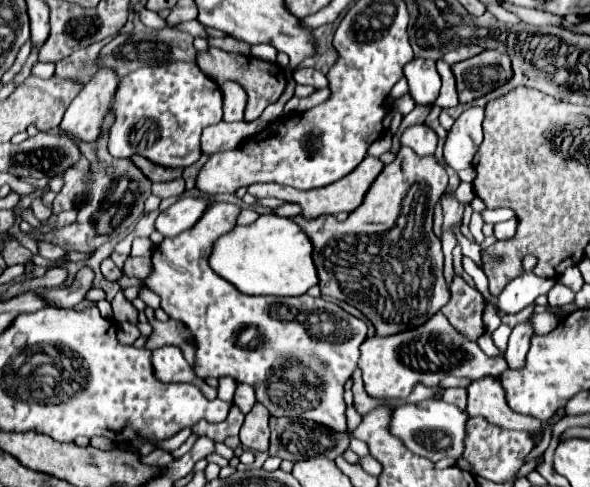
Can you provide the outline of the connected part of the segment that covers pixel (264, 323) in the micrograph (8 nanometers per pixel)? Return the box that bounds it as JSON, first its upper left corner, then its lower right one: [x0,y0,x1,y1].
[145,202,367,432]

